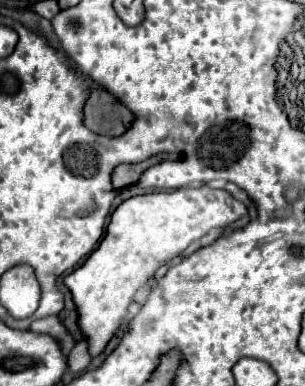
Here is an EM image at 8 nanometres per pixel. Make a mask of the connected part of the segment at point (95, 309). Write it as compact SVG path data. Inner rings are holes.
M208 186L202 188L182 188L174 192L154 192L154 194L144 194L144 196L134 196L124 200L114 214L110 216L108 232L98 244L98 248L84 260L84 264L76 270L72 270L66 278L64 284L72 294L72 300L76 304L76 314L78 314L78 328L82 336L88 342L88 352L90 356L98 356L104 346L108 344L110 336L114 330L120 326L122 316L126 314L126 308L134 296L134 292L150 278L150 274L166 260L176 258L180 252L188 248L192 240L202 238L210 228L224 228L238 218L246 214L246 206L238 200L234 200L228 192L224 190L214 190Z

